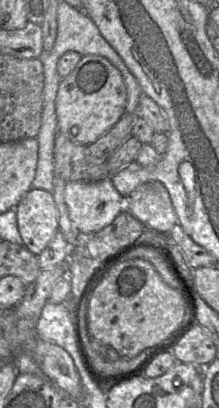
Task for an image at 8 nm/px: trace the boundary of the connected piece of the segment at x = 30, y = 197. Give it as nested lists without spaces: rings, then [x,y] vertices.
[[[31,188],[16,207],[24,245],[38,256],[59,230],[59,210],[52,192]]]

